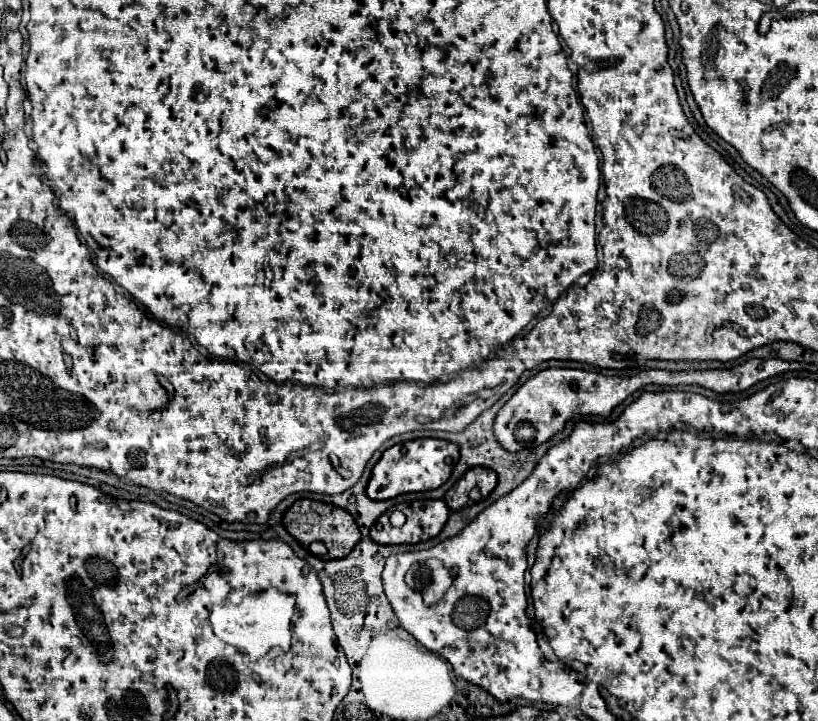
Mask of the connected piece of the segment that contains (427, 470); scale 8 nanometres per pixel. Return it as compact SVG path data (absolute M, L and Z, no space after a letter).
M417 438L403 444L395 444L387 448L381 460L375 464L371 480L367 484L367 496L373 500L387 500L405 492L435 490L451 476L451 470L457 462L459 462L459 446L447 440Z

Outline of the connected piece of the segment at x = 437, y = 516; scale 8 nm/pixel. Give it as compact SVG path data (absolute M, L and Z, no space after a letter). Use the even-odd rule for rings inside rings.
M419 500L415 504L399 504L407 522L401 528L391 526L389 512L381 514L371 526L371 540L377 544L417 544L435 538L449 518L445 500Z

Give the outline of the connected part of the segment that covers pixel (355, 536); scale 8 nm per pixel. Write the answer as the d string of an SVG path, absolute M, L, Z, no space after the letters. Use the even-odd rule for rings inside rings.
M297 500L283 516L283 524L287 528L287 532L299 540L299 544L303 548L309 548L311 542L323 542L327 546L327 558L343 558L347 556L357 542L361 540L361 532L359 526L355 522L355 518L333 504L325 504L325 502L317 502L317 500Z

